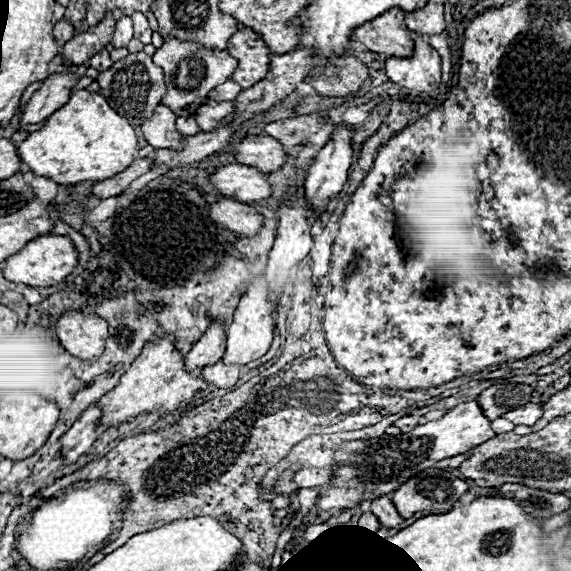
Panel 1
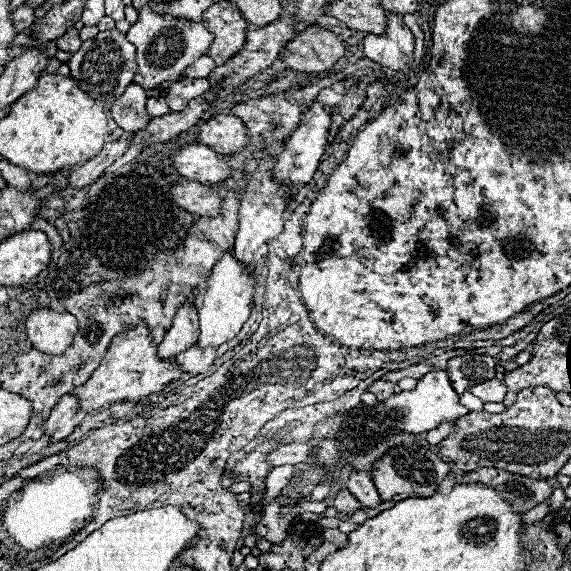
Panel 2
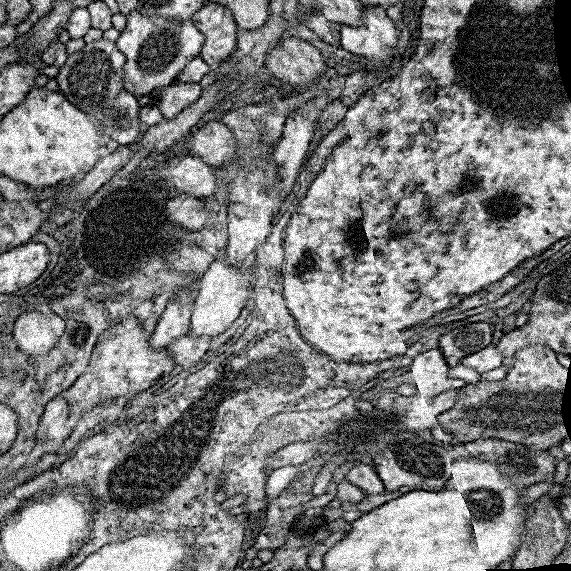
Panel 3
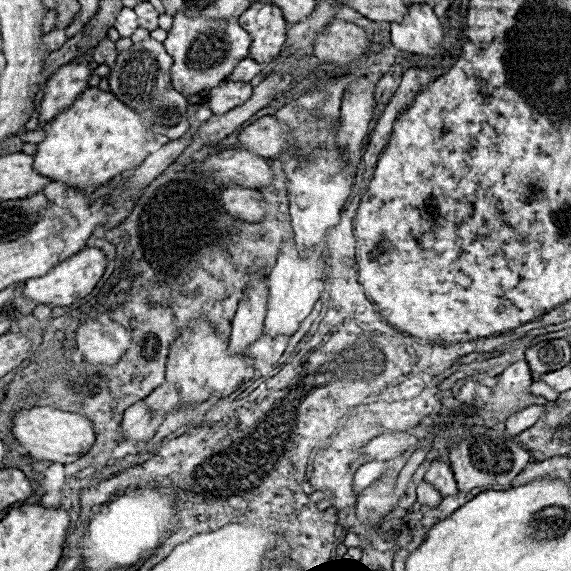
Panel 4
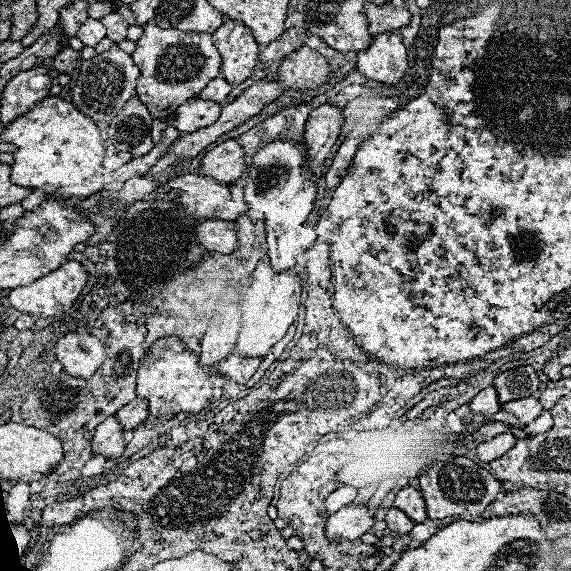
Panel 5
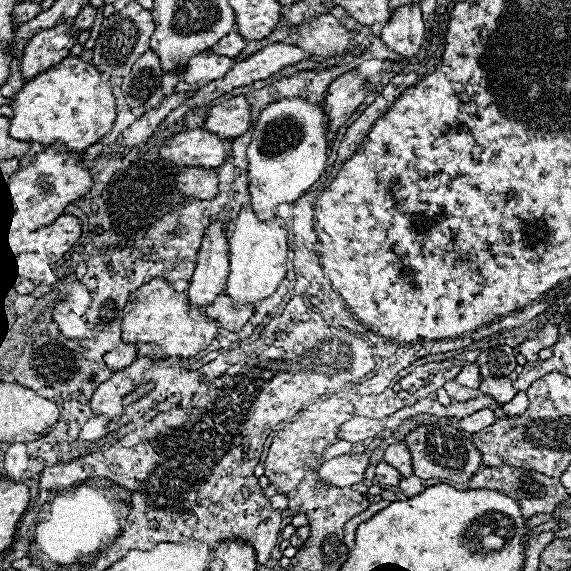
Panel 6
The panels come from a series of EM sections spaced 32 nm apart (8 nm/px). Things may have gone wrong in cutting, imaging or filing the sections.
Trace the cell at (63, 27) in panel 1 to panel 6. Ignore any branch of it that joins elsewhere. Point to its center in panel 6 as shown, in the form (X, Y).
(24, 11)

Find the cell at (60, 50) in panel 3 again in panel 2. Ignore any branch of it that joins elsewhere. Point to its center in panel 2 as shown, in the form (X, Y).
(70, 42)

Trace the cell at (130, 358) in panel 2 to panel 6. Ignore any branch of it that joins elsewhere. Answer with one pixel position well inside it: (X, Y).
(158, 322)

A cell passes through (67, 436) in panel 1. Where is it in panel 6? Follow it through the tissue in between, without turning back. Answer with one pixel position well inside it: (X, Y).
(108, 403)

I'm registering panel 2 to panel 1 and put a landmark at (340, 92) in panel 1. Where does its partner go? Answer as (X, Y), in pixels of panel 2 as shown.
(317, 70)

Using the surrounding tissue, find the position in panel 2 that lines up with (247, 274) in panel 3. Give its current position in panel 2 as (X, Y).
(259, 266)

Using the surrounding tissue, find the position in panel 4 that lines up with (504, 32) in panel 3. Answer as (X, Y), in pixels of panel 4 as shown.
(554, 33)

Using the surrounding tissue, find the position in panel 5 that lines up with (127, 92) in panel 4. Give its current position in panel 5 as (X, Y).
(89, 103)

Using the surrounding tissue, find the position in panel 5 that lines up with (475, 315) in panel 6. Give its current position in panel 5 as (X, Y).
(491, 336)

